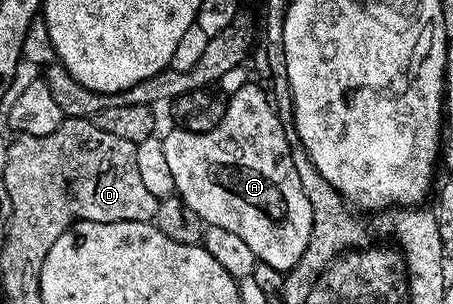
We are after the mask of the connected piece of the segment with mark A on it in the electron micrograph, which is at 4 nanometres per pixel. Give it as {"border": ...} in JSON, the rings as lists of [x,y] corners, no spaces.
{"border":[[[244,85],[232,98],[230,96],[227,98],[222,123],[218,123],[218,127],[214,127],[209,133],[191,133],[176,127],[173,128],[173,133],[163,134],[162,137],[164,150],[166,151],[166,163],[170,166],[170,175],[174,175],[176,193],[187,203],[190,211],[198,214],[203,219],[205,226],[213,225],[214,227],[223,227],[225,231],[234,231],[234,235],[238,235],[246,243],[246,247],[250,247],[250,251],[254,251],[259,264],[274,267],[283,274],[292,269],[294,263],[298,263],[298,259],[302,257],[302,251],[306,251],[306,243],[310,243],[310,231],[312,230],[310,199],[306,199],[306,191],[302,191],[298,171],[294,168],[294,159],[290,159],[290,147],[286,143],[284,126],[285,122],[280,121],[279,115],[272,110],[267,95],[256,85]]]}

